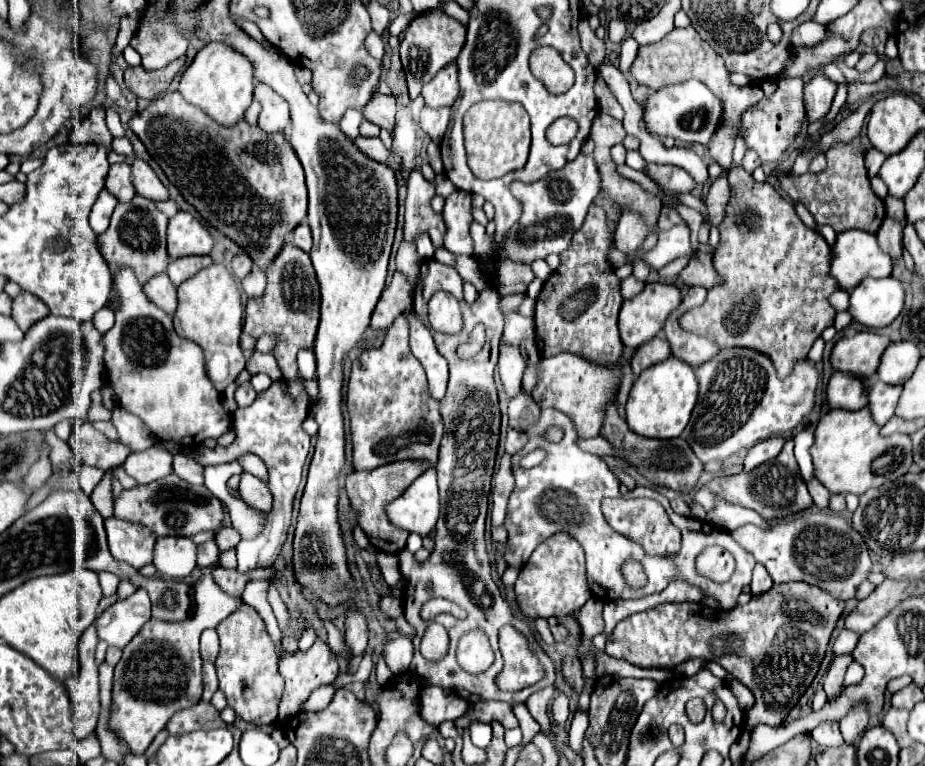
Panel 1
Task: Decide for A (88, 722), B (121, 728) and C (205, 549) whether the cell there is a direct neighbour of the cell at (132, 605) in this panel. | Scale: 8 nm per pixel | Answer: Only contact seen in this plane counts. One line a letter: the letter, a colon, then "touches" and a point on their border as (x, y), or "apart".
A: touches (95, 632)
B: touches (136, 634)
C: apart

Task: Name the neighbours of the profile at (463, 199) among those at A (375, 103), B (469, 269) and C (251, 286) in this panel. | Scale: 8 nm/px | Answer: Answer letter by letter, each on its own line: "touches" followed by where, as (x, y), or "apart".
A: apart
B: touches (464, 254)
C: apart

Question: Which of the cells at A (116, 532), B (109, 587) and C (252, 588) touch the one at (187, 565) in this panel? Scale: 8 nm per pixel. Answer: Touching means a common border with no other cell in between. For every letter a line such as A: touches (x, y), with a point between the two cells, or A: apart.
A: touches (153, 549)
B: apart
C: apart

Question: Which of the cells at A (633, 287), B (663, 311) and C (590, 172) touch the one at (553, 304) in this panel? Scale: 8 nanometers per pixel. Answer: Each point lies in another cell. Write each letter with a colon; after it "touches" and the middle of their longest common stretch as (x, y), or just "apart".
A: touches (620, 292)
B: touches (618, 328)
C: touches (577, 231)

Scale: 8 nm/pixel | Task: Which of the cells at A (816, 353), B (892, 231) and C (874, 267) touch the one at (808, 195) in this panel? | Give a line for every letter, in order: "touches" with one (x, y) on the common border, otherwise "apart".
A: apart
B: touches (880, 224)
C: touches (858, 229)

